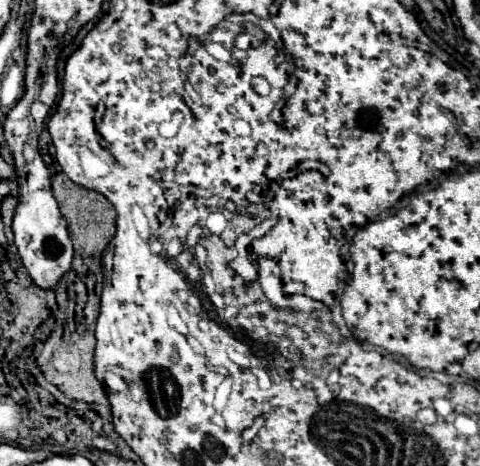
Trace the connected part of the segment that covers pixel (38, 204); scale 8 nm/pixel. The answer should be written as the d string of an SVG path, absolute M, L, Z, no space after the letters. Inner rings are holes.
M37 153L31 161L31 175L17 175L19 183L19 205L13 217L13 235L15 245L21 255L23 265L29 269L29 277L39 289L53 289L63 273L71 267L73 245L67 233L67 221L61 215L57 201L51 193L49 171Z

